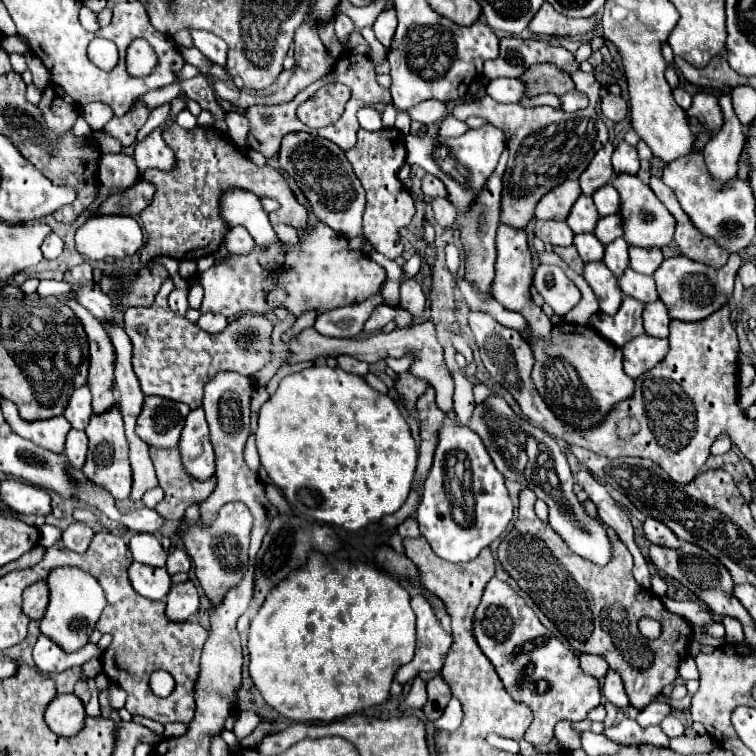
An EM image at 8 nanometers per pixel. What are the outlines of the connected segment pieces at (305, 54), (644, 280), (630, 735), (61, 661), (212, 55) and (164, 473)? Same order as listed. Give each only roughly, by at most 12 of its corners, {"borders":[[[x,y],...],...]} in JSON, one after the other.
{"borders":[[[317,26],[295,32],[295,68],[265,90],[211,78],[221,100],[247,108],[283,104],[333,68]],[[631,268],[619,278],[625,296],[643,304],[659,298],[655,280]],[[623,720],[603,734],[617,744],[669,746],[659,726]],[[47,636],[33,648],[35,666],[45,674],[65,672],[101,658],[97,644],[67,654]],[[189,30],[195,48],[225,68],[227,44],[211,32]],[[149,448],[165,498],[155,510],[179,522],[215,488],[181,468],[177,448]]]}

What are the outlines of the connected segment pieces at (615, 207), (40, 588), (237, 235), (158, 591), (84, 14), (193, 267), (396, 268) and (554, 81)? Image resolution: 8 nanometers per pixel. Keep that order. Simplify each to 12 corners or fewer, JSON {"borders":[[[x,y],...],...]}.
{"borders":[[[611,184],[593,194],[599,216],[619,212],[619,192]],[[39,580],[23,594],[23,612],[41,620],[49,604],[47,580]],[[239,225],[229,229],[223,246],[231,254],[246,255],[255,242]],[[131,562],[133,590],[163,600],[171,588],[165,568]],[[81,8],[79,22],[85,30],[97,32],[97,14]],[[195,260],[179,262],[179,276],[183,280],[197,278]],[[373,250],[371,259],[383,266],[387,278],[400,280],[403,270],[395,261]],[[535,64],[521,76],[525,98],[565,94],[573,80],[553,64]]]}

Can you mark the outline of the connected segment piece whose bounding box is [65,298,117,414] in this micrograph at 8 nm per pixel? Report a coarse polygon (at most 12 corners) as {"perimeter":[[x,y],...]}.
{"perimeter":[[75,298],[65,304],[81,320],[89,342],[93,412],[117,404],[115,350],[103,324]]}

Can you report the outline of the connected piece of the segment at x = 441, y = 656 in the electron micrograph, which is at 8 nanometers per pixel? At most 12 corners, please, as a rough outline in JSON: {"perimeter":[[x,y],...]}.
{"perimeter":[[411,598],[417,616],[413,660],[395,674],[399,684],[419,672],[439,672],[453,642],[429,602]]}

